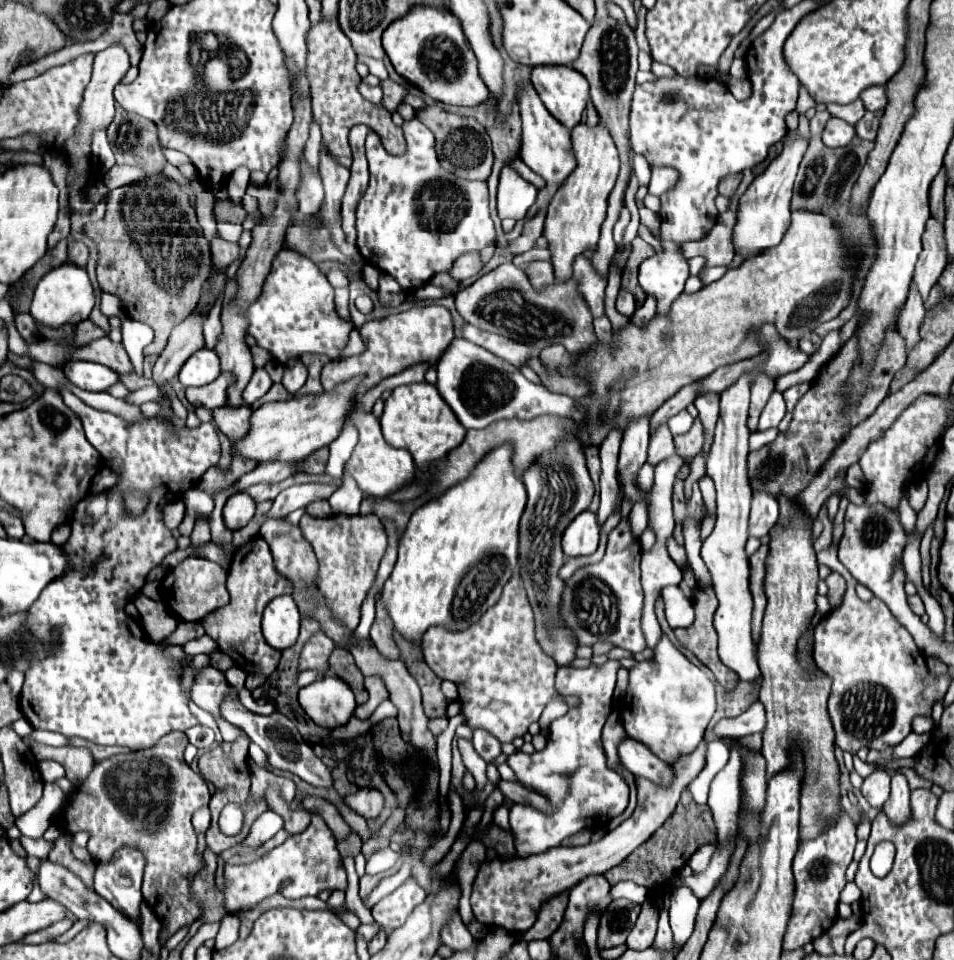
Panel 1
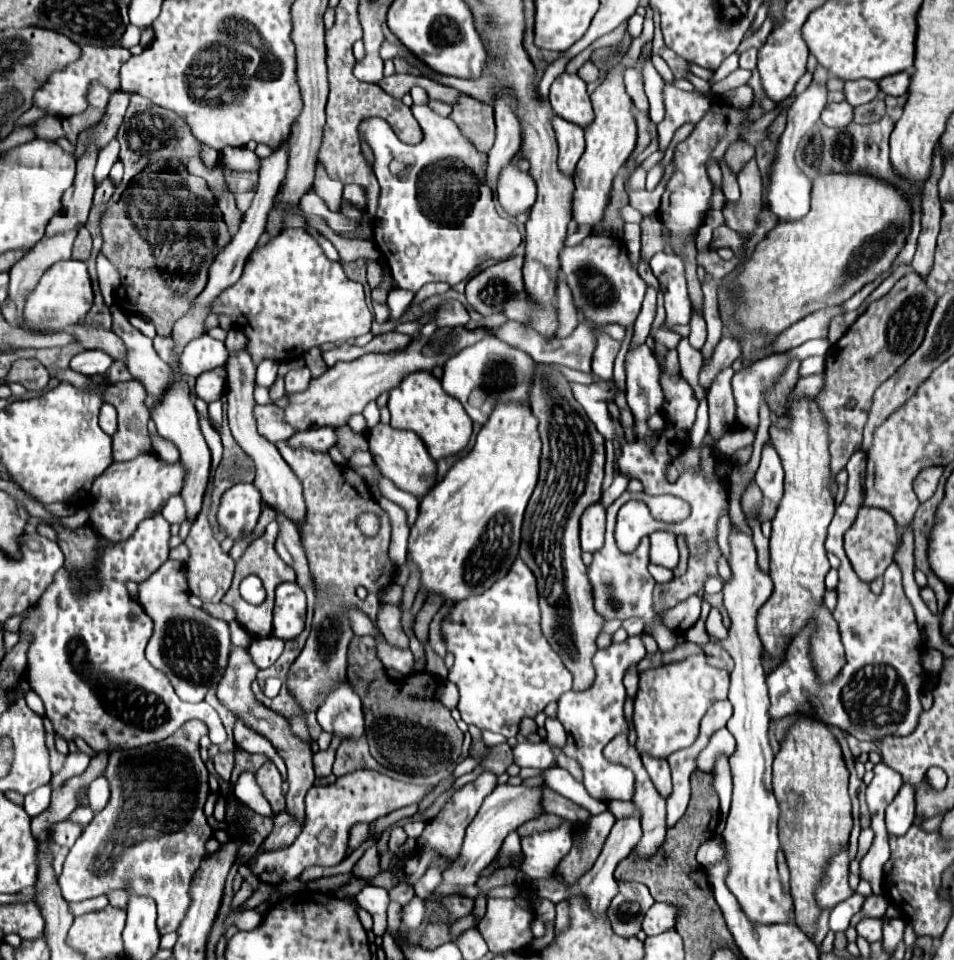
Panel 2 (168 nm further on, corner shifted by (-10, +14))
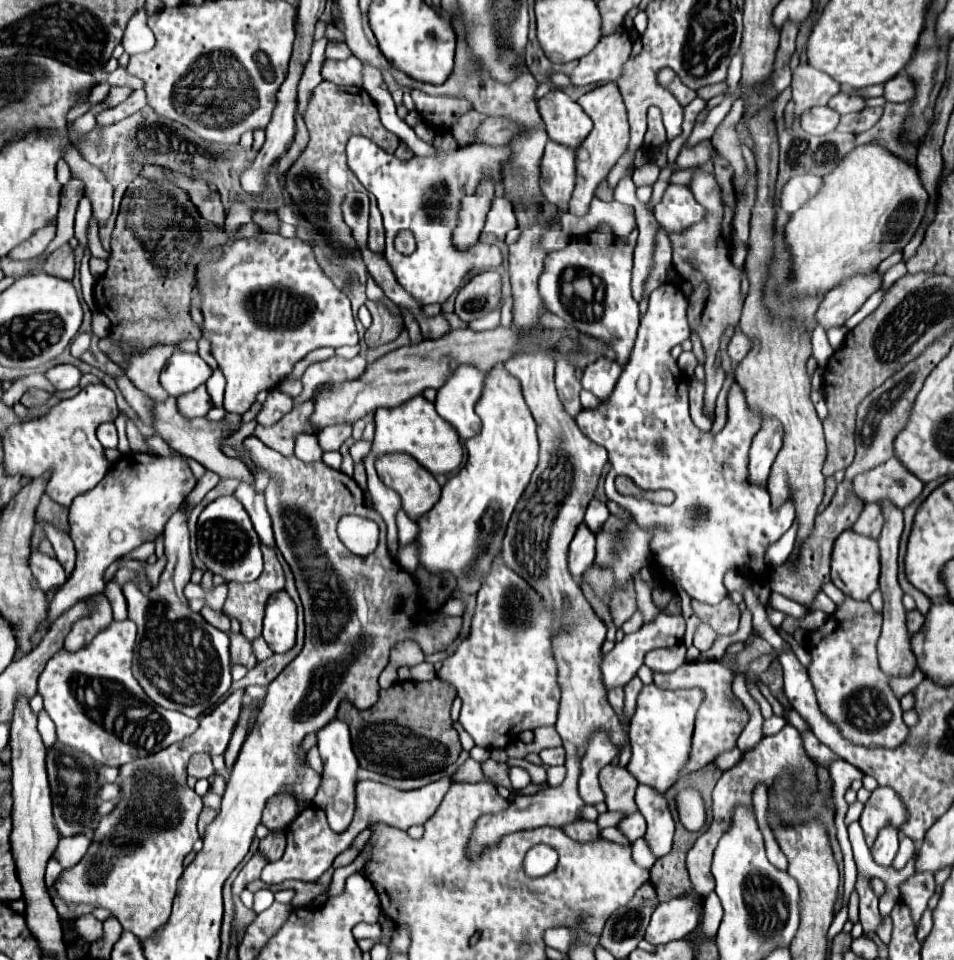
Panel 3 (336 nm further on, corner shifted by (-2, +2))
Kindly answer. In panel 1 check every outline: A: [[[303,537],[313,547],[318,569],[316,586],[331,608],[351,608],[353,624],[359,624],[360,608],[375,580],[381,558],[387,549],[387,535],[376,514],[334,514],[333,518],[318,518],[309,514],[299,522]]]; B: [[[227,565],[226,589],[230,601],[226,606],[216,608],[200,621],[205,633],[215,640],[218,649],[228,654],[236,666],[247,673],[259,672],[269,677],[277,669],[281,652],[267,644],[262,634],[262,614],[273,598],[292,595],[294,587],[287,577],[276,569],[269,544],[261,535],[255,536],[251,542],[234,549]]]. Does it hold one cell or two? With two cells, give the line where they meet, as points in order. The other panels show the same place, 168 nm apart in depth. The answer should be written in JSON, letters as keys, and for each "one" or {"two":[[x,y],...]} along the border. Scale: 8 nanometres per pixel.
{"A":"one","B":"one"}

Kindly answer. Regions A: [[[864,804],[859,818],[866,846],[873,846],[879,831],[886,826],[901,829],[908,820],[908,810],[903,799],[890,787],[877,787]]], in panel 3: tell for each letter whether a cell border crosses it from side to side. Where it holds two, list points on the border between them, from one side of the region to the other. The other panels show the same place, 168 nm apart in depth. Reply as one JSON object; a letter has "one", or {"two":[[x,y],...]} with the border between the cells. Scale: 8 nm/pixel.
{"A":"one"}

